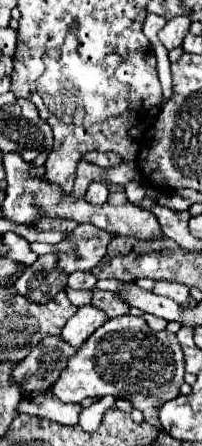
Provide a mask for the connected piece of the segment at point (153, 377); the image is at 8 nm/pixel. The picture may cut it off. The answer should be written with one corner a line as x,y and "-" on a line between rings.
118,316
106,320
80,348
76,354
72,354
66,362
66,368
60,372
60,378
52,386
52,394
60,402
82,402
84,398
100,398
104,394
112,394
114,398
124,398
134,404
134,408
142,410
144,420
158,426
158,406
162,402
168,402
170,398
178,396
178,388
184,382
184,354
180,350
178,338
172,332
154,332
148,328
144,318
138,316

